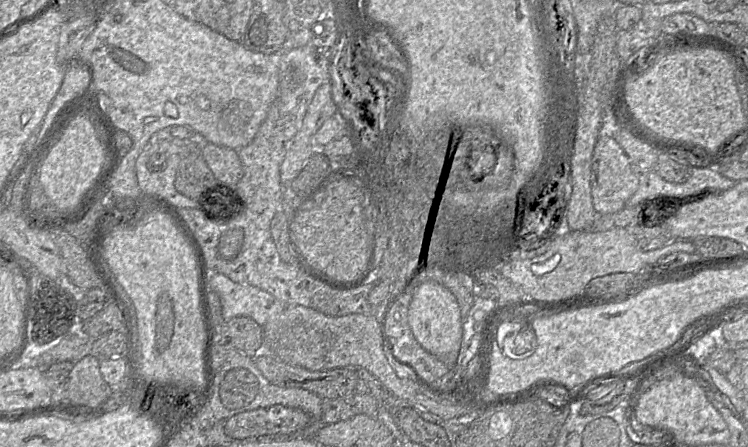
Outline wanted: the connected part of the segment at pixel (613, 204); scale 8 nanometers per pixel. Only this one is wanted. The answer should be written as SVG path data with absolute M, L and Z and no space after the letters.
M612 129L603 132L594 147L591 172L591 196L593 208L598 214L612 214L622 210L626 201L638 189L638 178L631 169L631 162L616 141Z

